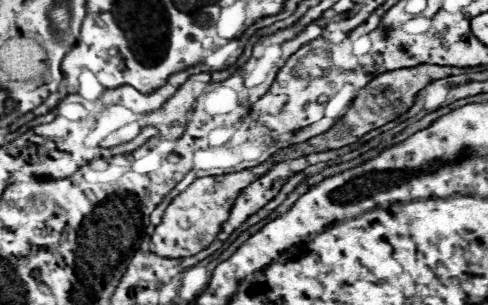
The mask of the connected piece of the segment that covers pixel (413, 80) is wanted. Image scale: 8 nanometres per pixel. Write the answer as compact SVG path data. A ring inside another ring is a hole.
M422 64L422 66L414 66L414 68L400 68L400 70L384 72L376 78L372 78L368 82L368 86L364 86L358 92L350 110L346 112L348 128L346 128L346 124L334 124L326 132L326 150L336 150L336 148L344 148L348 144L354 144L366 132L370 132L374 128L380 128L380 126L388 124L390 120L396 120L398 116L406 114L412 108L412 104L416 100L416 94L424 86L428 86L430 82L434 82L438 78L442 78L442 66L432 66L432 64ZM368 106L370 106L370 110L368 110Z

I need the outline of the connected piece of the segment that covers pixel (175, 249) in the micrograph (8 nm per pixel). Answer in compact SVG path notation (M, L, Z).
M266 162L254 168L242 170L242 172L224 174L224 176L206 176L206 178L198 178L196 182L192 182L166 208L162 222L154 228L150 250L164 258L184 258L184 256L194 256L200 250L208 248L214 242L216 234L220 232L222 224L228 220L238 194L246 186L250 186L254 180L264 176L264 172L266 172Z

